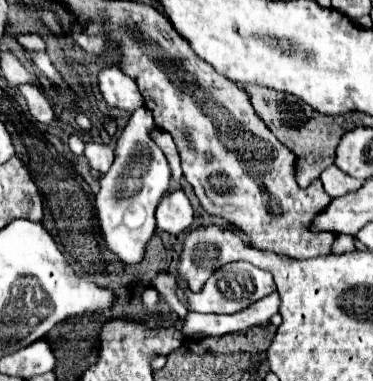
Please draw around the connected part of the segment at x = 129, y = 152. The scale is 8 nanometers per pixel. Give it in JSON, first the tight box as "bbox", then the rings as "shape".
{"bbox":[94,106,172,266],"shape":[[[142,106],[132,112],[126,126],[122,128],[122,134],[116,138],[114,164],[106,176],[102,176],[100,192],[94,198],[104,244],[122,266],[136,266],[144,260],[146,246],[156,230],[154,210],[160,198],[168,192],[172,180],[170,164],[152,138],[154,128],[156,124],[150,110]]]}

